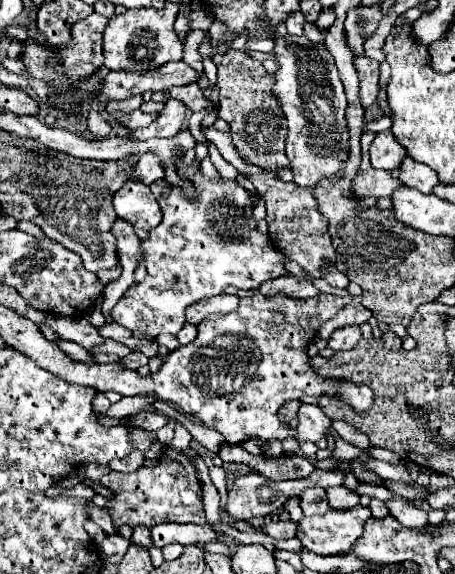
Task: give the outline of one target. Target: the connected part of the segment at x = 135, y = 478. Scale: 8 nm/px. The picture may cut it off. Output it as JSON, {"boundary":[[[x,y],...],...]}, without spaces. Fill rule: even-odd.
{"boundary":[[[165,447],[155,467],[139,467],[131,473],[109,471],[101,477],[101,483],[115,491],[115,499],[109,501],[109,515],[115,525],[125,523],[131,527],[153,527],[157,523],[207,523],[203,509],[203,485],[197,477],[197,467],[175,447]]]}

